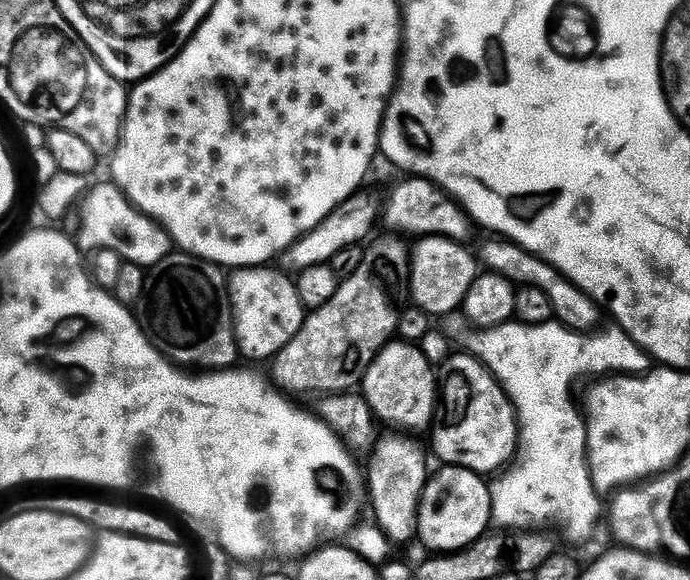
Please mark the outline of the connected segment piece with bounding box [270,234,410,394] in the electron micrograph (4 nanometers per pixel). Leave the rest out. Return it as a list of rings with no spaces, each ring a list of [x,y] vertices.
[[[388,235],[392,236],[373,239],[367,245],[362,266],[350,278],[340,281],[338,294],[326,306],[305,315],[298,334],[271,361],[271,379],[285,393],[353,391],[363,381],[370,362],[397,335],[400,312],[396,308],[396,296],[388,292],[384,280],[409,279],[410,248],[399,240],[399,235]]]

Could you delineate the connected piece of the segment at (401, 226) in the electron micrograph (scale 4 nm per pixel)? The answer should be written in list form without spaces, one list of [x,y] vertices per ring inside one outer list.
[[[404,178],[404,181],[392,192],[392,197],[386,200],[382,212],[383,223],[388,223],[389,229],[405,234],[409,232],[415,238],[426,236],[444,236],[455,244],[467,245],[472,236],[474,221],[453,197],[443,188],[432,183],[428,178]]]

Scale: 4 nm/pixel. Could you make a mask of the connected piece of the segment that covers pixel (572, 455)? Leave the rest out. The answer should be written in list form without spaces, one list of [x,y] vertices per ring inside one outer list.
[[[509,322],[499,324],[493,328],[482,328],[479,330],[468,330],[460,336],[460,344],[465,353],[469,356],[475,356],[477,360],[482,361],[485,368],[492,373],[492,376],[501,386],[504,387],[504,393],[512,403],[516,411],[516,423],[518,425],[518,443],[514,459],[495,477],[496,481],[491,481],[490,491],[492,493],[492,524],[495,527],[509,528],[512,534],[528,534],[533,530],[544,530],[540,528],[553,528],[556,532],[561,532],[568,540],[580,544],[583,540],[588,540],[592,536],[592,531],[596,528],[596,523],[600,520],[600,500],[601,493],[597,492],[596,487],[592,485],[592,475],[588,469],[588,431],[585,421],[582,419],[581,409],[572,401],[572,382],[576,376],[592,376],[591,378],[600,378],[605,374],[643,374],[649,371],[650,357],[644,349],[639,348],[626,333],[618,326],[605,327],[595,334],[585,334],[583,332],[571,332],[559,322],[550,324],[522,324],[519,322]]]

